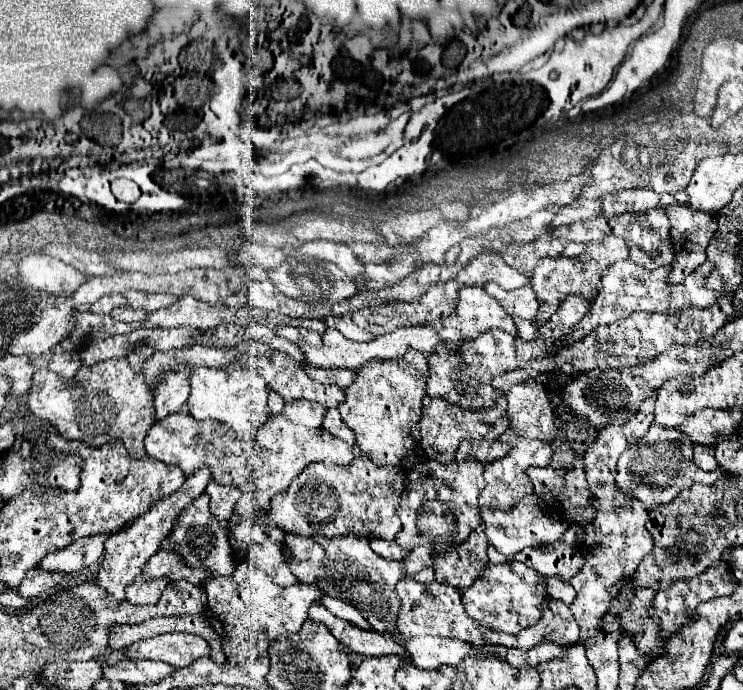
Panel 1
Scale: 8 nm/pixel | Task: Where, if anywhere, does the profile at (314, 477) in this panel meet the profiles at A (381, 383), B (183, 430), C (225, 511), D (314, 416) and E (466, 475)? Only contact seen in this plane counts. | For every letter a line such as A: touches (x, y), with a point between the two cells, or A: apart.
A: touches (378, 464)
B: touches (301, 472)
C: apart
D: apart
E: touches (399, 503)

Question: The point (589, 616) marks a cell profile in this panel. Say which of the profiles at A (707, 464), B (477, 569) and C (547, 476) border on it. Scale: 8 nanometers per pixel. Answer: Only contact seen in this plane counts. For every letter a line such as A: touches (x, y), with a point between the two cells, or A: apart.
A: apart
B: apart
C: touches (591, 494)

